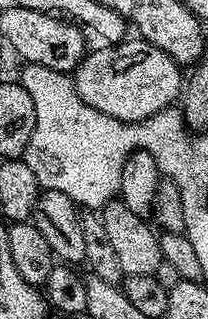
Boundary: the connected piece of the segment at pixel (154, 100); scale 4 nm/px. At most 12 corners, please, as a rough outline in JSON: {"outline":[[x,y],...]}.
{"outline":[[142,39],[100,44],[75,93],[122,121],[174,106],[181,66]]}

